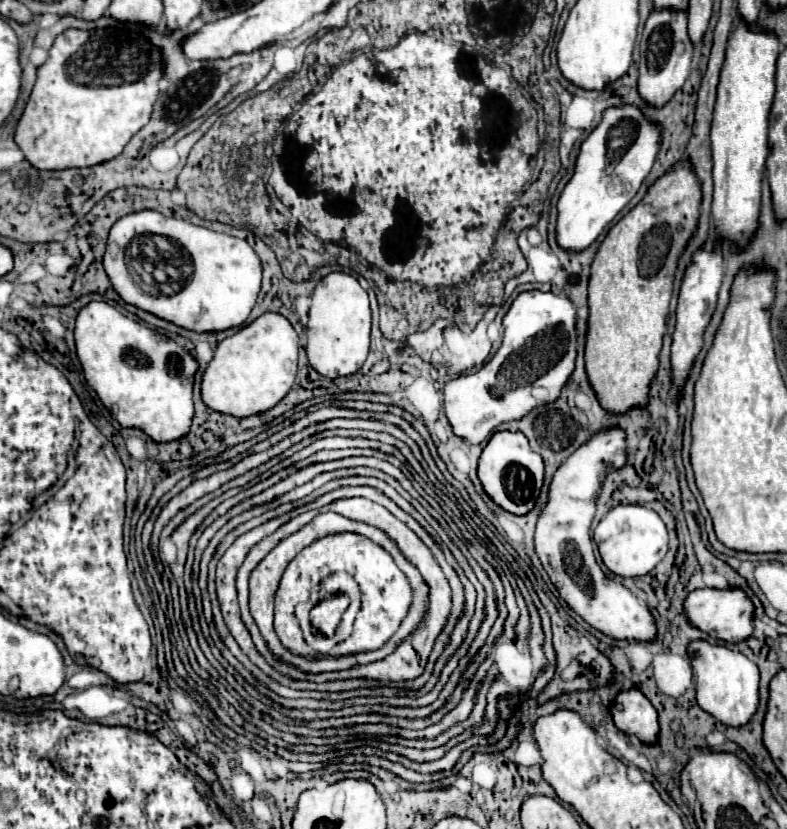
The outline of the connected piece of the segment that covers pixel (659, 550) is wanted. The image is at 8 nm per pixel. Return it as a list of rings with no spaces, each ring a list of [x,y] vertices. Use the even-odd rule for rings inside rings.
[[[616,506],[612,508],[596,526],[594,530],[594,542],[598,546],[598,552],[602,556],[602,562],[612,574],[618,576],[642,576],[648,574],[666,554],[668,550],[668,532],[664,522],[654,510],[648,510],[644,506]]]

